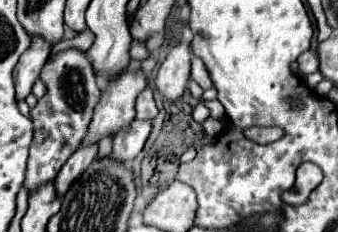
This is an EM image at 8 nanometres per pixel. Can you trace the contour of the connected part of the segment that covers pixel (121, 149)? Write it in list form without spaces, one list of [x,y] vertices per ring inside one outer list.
[[[134,120],[126,130],[116,134],[114,150],[112,150],[112,160],[124,162],[124,164],[134,160],[142,152],[148,134],[150,134],[150,122]]]

